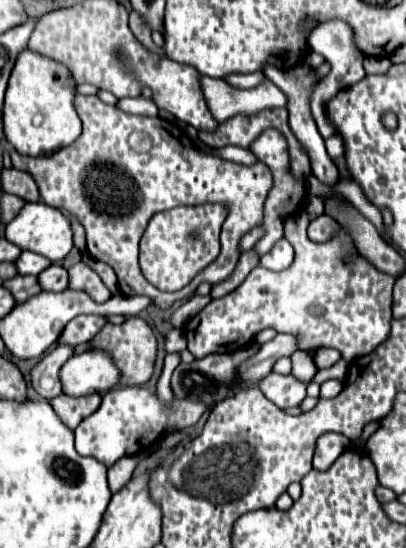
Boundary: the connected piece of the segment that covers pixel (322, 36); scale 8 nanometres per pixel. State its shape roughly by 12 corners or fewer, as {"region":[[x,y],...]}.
{"region":[[341,20],[311,32],[309,48],[331,64],[315,86],[311,112],[329,156],[345,154],[325,106],[365,77],[365,56]]}

